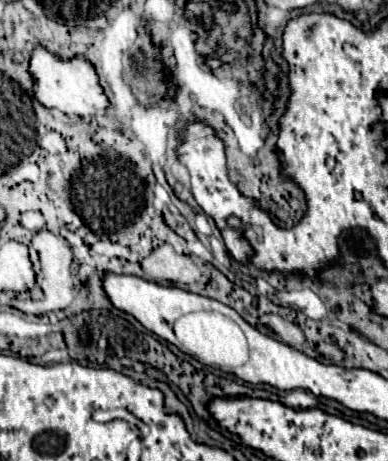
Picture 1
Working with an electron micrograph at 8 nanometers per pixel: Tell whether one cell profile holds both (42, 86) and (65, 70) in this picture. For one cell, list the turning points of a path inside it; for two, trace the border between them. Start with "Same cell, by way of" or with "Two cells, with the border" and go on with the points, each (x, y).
Same cell, by way of (53, 74)

